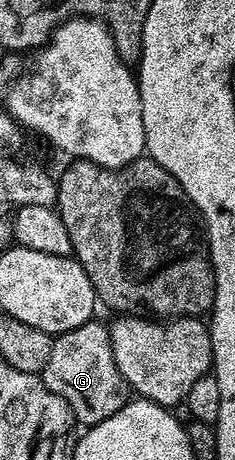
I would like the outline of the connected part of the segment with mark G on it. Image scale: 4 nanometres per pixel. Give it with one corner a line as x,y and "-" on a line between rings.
93,318
82,324
77,330
63,332
54,337
51,342
49,362
43,368
41,377
45,386
60,395
72,408
78,423
83,426
100,424
105,418
117,414
129,403
129,385
127,379
121,374
117,362
113,358
113,346
111,345
111,330
106,323
102,324
99,318

